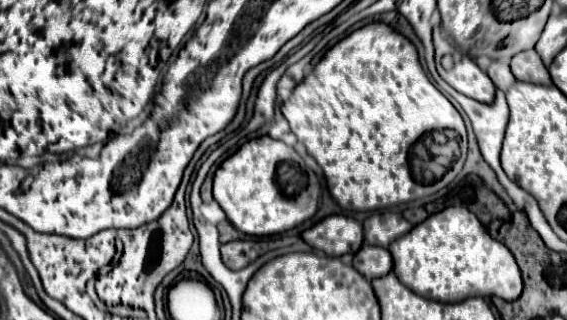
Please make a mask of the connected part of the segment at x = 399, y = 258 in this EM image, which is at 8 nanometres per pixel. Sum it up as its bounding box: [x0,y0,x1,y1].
[389,207,523,303]

